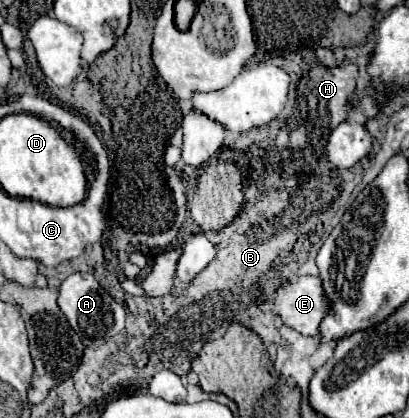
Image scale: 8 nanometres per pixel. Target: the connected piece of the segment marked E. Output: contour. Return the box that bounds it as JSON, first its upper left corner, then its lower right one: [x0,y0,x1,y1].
[273,277,331,337]

